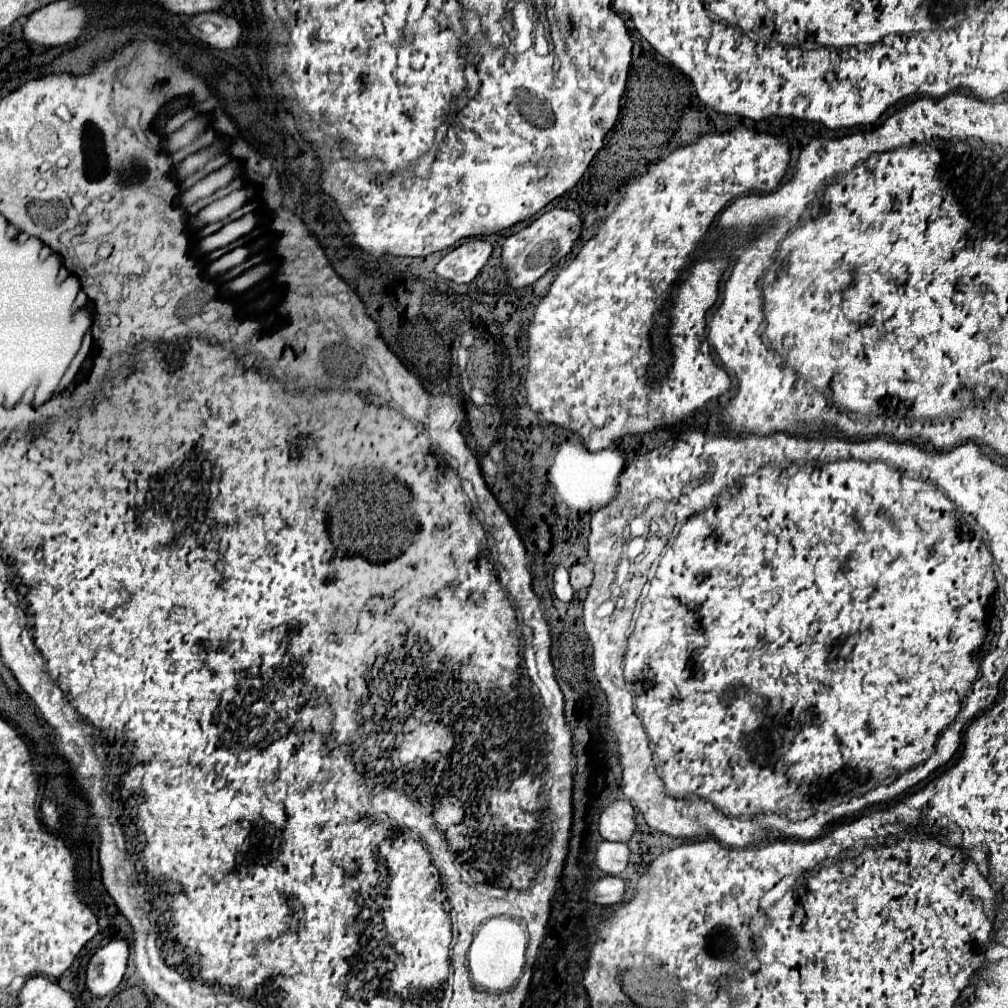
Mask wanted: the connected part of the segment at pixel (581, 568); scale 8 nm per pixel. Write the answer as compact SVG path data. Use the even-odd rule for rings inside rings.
M574 565L570 569L570 581L572 581L572 587L576 591L590 587L592 579L594 579L594 571L592 571L590 565Z

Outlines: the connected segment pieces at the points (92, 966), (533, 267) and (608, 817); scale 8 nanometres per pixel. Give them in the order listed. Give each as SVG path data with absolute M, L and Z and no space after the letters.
M110 941L102 949L98 949L96 957L92 957L86 969L86 989L94 997L104 997L112 993L124 977L126 959L128 959L126 941Z
M556 207L556 209L550 209L544 215L540 215L536 221L532 221L522 231L508 237L502 247L502 263L506 267L506 275L508 275L508 281L512 283L512 287L520 289L520 287L526 287L526 285L534 283L536 279L540 279L550 267L554 267L560 259L564 259L570 253L570 249L578 241L580 233L582 233L580 215L576 211Z
M630 801L608 805L600 817L598 831L606 841L628 841L636 831L636 809Z

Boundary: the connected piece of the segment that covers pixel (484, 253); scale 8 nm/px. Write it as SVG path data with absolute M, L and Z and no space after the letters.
M470 237L446 253L436 265L436 273L454 283L470 283L492 255L492 243Z

